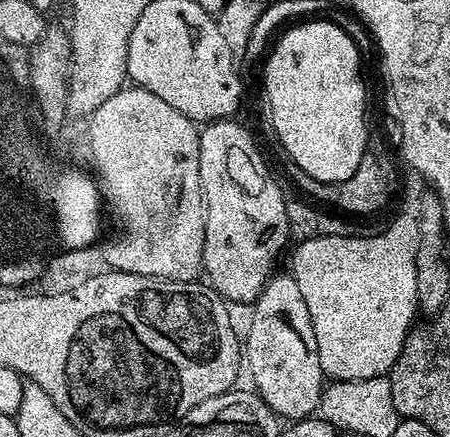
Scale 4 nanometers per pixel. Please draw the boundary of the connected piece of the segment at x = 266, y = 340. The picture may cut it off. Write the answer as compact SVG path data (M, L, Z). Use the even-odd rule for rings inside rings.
M293 274L272 275L255 299L252 310L248 335L244 337L244 361L250 369L257 394L283 420L309 418L321 406L326 376L320 365L308 305Z

